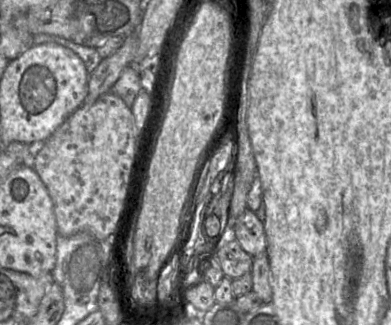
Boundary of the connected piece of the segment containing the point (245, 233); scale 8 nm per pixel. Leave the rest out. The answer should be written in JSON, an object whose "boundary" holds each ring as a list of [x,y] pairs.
{"boundary":[[[249,208],[244,211],[234,225],[234,239],[252,257],[266,252],[267,241],[264,223]]]}

